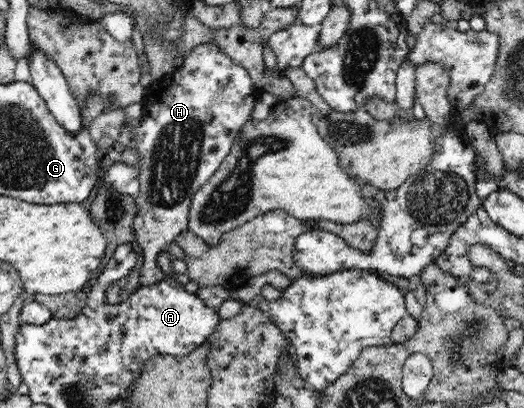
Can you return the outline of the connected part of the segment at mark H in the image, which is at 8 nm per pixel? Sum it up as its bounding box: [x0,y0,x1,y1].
[132,43,264,286]

